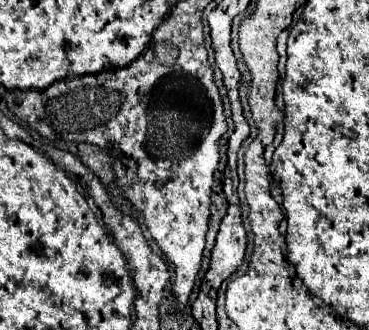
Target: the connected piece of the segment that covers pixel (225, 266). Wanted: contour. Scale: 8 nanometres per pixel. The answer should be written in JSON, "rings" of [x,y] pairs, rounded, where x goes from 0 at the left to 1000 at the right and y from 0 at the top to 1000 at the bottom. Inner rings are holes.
{"rings":[[[604,573],[604,579],[615,591],[621,633],[599,670],[599,694],[588,706],[588,730],[572,761],[572,803],[561,827],[637,827],[637,815],[659,791],[669,748],[669,712],[653,670],[642,579],[637,573]]]}

